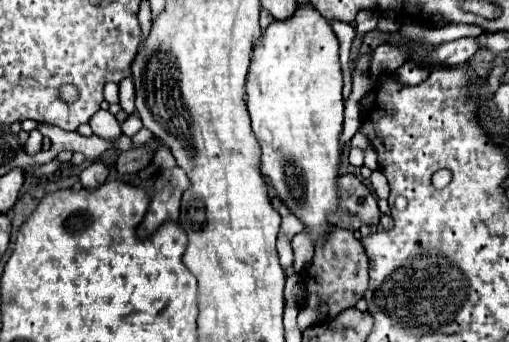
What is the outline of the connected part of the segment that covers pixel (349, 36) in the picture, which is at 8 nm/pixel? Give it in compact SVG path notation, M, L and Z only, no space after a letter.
M341 21L333 22L332 29L338 38L340 46L339 59L344 82L342 94L344 101L346 101L352 91L352 74L349 69L349 59L351 45L355 38L356 32L350 24Z

